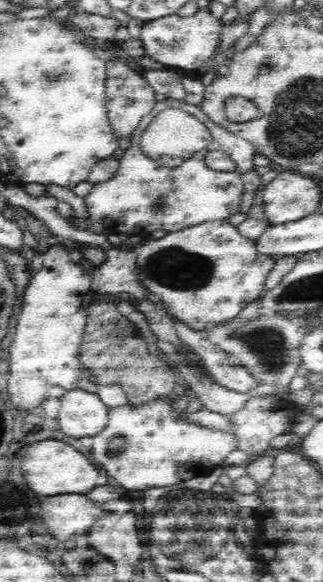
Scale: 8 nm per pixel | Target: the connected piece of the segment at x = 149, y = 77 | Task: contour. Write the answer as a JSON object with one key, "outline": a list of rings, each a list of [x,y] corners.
{"outline":[[[174,69],[146,70],[143,76],[155,93],[160,93],[166,98],[194,105],[195,96],[187,94],[183,84],[181,84],[182,72]]]}

